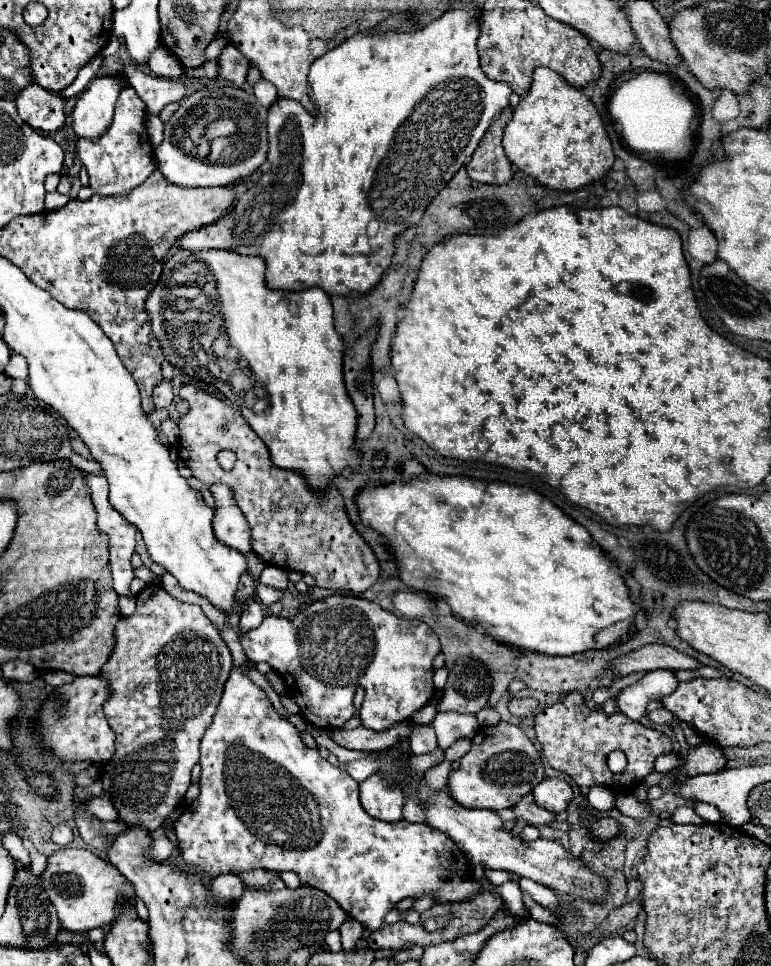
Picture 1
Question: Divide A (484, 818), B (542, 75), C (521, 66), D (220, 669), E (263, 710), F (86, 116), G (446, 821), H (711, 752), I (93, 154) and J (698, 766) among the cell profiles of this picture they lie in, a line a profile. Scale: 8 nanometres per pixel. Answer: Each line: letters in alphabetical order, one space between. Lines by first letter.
A G
B
C
D
E
F
H J
I

